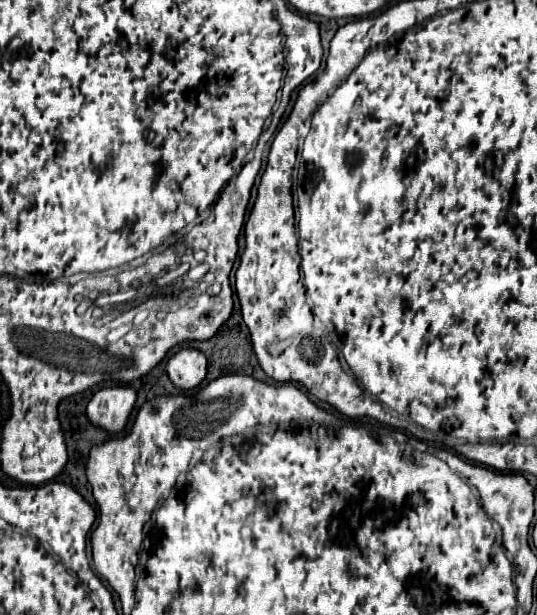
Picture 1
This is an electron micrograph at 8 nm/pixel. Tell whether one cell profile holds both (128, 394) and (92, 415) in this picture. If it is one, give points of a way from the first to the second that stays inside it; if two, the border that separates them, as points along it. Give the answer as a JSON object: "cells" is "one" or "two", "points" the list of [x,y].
{"cells":"one","points":[[99,396]]}

